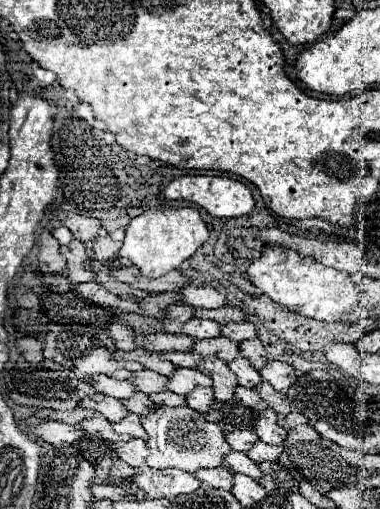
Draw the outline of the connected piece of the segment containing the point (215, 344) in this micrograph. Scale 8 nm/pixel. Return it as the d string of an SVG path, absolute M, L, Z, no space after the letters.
M214 337L214 339L202 339L202 341L196 341L192 345L192 353L198 353L202 357L206 355L214 355L222 361L232 361L234 357L238 357L238 345L236 343L230 343L228 339L224 337Z

